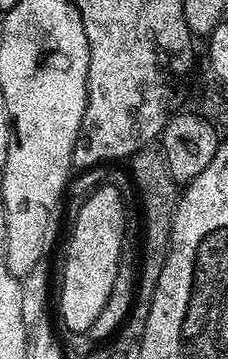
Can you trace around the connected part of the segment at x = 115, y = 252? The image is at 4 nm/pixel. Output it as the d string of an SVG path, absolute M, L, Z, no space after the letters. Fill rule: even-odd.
M103 185L100 189L95 189L83 201L83 206L75 213L75 222L71 225L71 234L67 237L67 254L63 257L63 282L59 285L59 317L63 320L63 325L71 333L86 334L89 327L93 327L93 319L97 319L97 315L101 311L101 307L105 307L105 299L109 299L109 291L113 291L113 279L117 279L119 274L119 262L123 260L125 246L123 246L123 232L127 229L127 209L123 206L123 197L111 185Z

